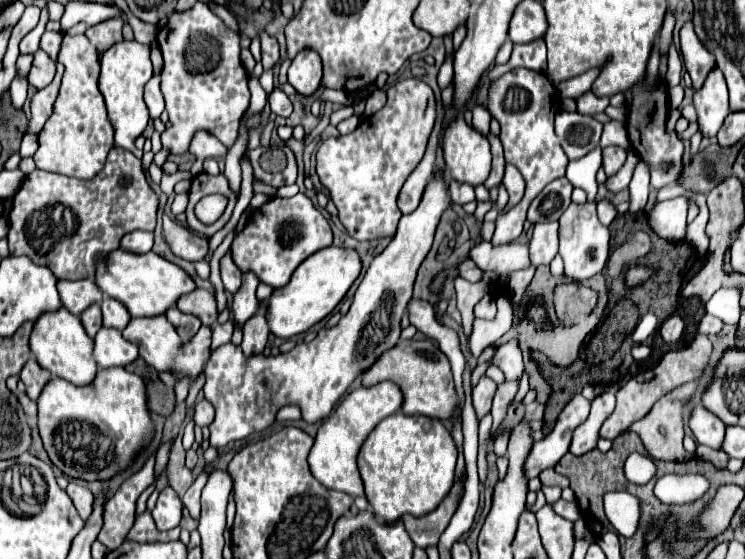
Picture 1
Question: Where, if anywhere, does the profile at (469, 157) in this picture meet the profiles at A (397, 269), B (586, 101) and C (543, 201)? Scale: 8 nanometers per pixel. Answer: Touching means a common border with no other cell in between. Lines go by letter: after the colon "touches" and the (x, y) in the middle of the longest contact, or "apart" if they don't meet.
A: touches (458, 181)
B: apart
C: apart

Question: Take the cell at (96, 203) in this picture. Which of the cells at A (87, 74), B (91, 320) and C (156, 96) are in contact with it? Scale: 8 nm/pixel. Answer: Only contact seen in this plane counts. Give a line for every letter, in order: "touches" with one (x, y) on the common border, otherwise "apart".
A: touches (75, 176)
B: apart
C: apart

